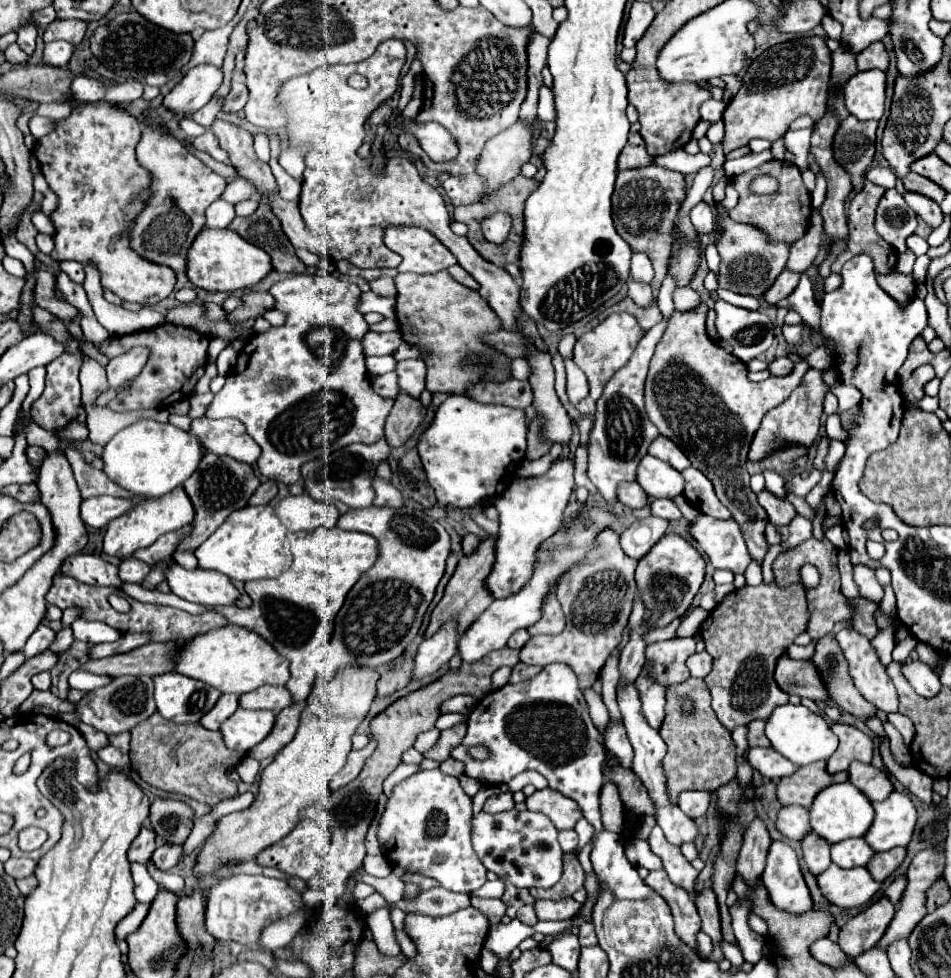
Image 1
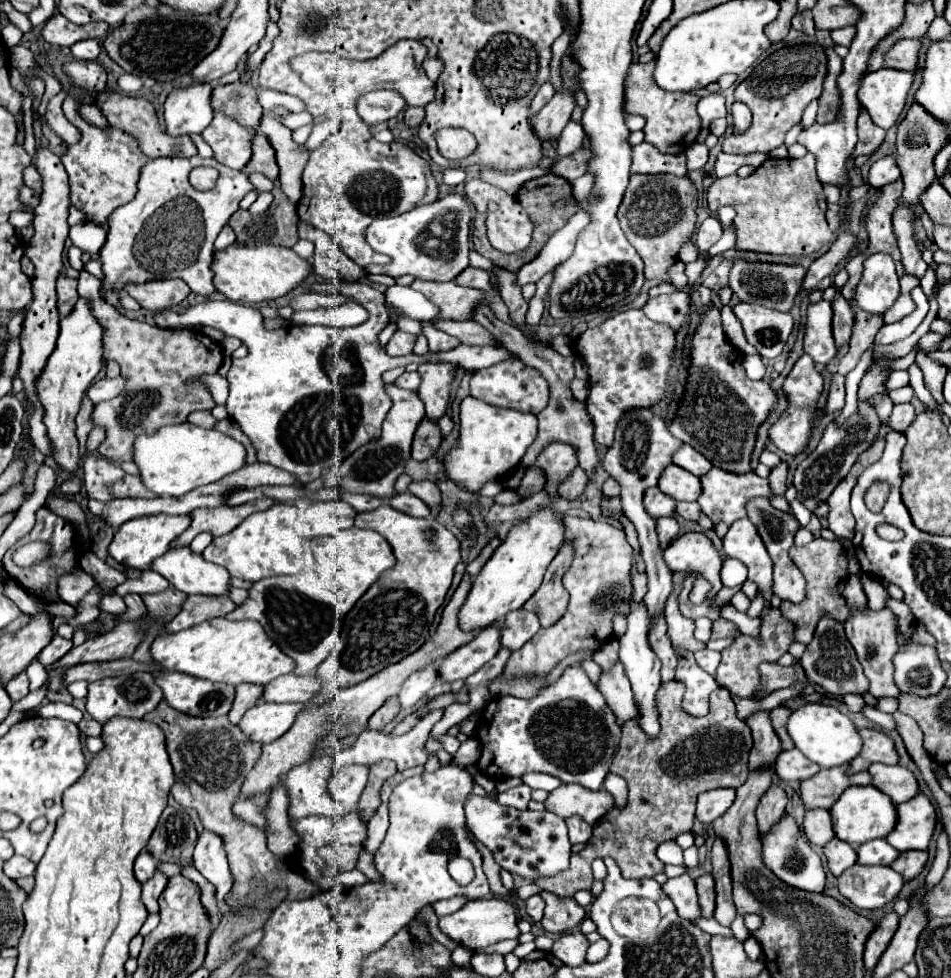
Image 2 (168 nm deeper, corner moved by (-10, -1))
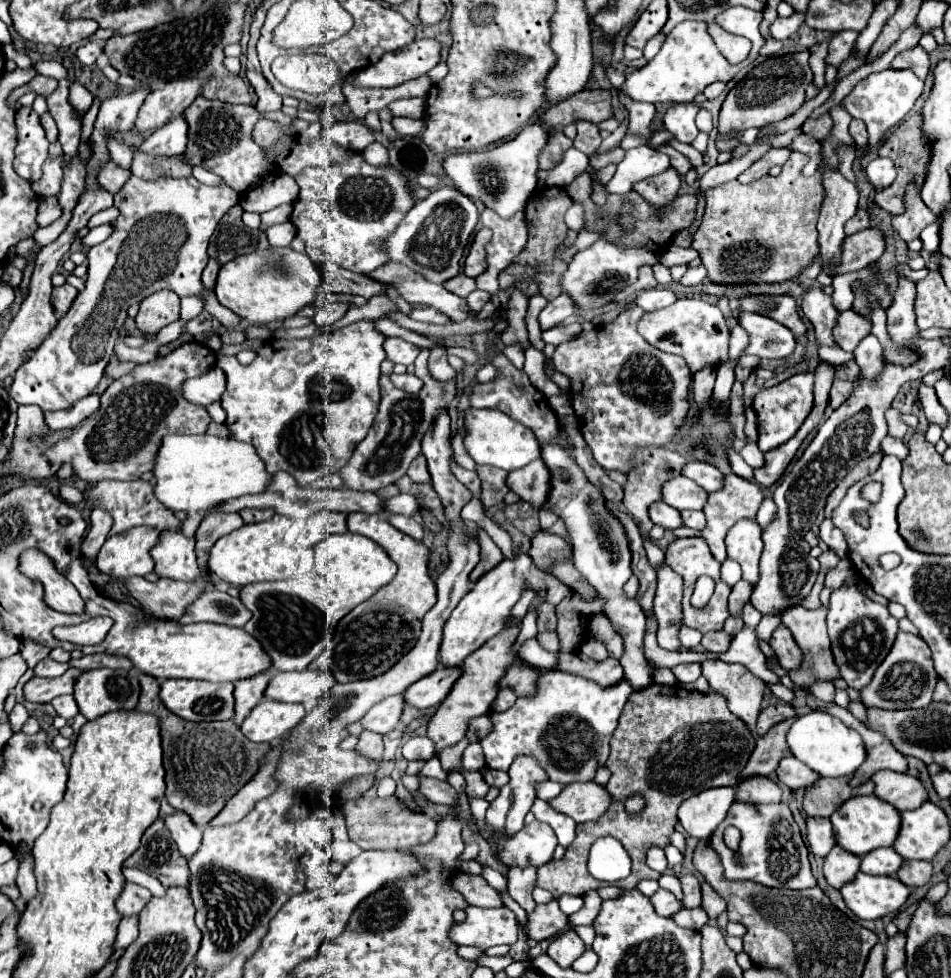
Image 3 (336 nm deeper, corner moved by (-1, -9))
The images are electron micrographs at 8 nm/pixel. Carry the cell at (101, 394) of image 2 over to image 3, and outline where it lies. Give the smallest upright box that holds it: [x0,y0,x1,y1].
[44,394,100,430]

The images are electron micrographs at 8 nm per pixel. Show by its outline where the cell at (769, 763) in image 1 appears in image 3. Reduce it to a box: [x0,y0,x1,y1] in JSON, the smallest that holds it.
[776,756,820,790]

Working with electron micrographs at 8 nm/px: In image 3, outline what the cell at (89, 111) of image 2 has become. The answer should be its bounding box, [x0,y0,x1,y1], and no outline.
[108,140,134,170]

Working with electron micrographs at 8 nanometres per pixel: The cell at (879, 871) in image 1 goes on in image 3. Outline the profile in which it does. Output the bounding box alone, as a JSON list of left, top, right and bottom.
[896,860,932,888]

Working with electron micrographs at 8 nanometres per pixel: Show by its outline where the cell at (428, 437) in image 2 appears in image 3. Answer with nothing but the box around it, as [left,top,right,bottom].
[408,454,430,482]

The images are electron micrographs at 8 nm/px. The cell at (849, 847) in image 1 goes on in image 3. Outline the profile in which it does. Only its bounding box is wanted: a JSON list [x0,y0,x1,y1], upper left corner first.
[860,848,904,876]

